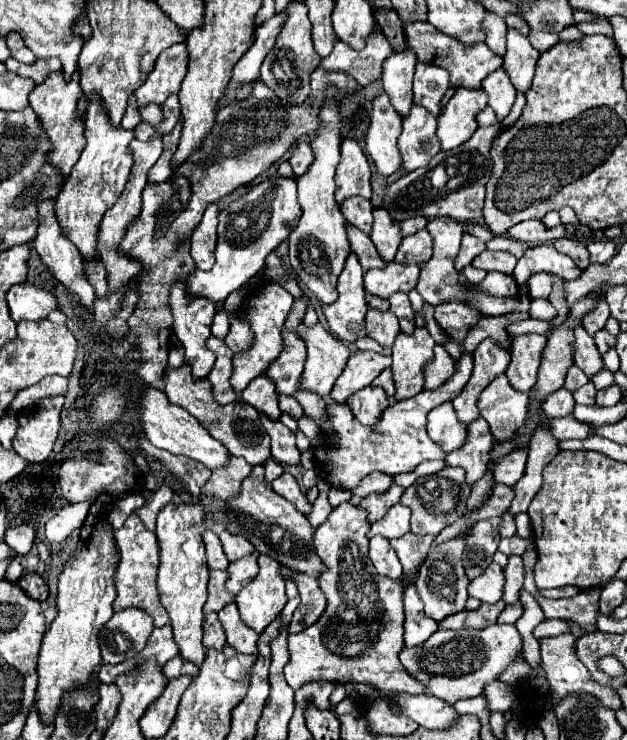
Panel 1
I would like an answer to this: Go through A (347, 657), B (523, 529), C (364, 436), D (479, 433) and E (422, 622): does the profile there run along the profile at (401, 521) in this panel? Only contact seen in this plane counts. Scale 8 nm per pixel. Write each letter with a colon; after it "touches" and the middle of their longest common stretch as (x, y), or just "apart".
A: touches (368, 531)
B: apart
C: apart
D: apart
E: apart

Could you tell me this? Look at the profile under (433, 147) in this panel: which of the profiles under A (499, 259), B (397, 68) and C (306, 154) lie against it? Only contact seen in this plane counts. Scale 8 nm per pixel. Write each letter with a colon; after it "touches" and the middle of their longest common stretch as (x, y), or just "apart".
A: apart
B: touches (409, 112)
C: apart

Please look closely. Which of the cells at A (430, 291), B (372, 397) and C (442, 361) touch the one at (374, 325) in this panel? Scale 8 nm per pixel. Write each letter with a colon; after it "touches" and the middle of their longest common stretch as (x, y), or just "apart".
A: apart
B: apart
C: apart

